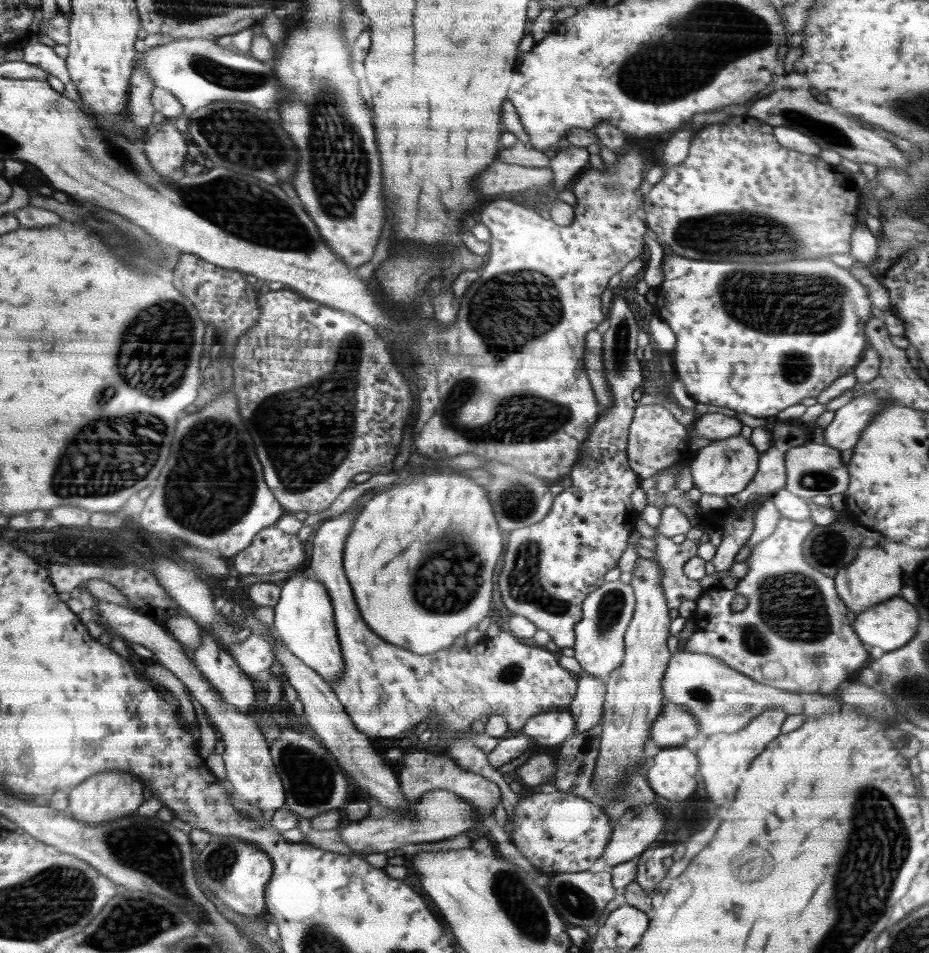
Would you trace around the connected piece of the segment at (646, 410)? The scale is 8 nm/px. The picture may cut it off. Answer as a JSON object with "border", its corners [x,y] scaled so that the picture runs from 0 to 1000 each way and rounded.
{"border":[[[689,425],[685,429],[684,441],[679,443],[678,456],[676,458],[676,481],[679,489],[691,502],[701,501],[718,492],[732,481],[732,474],[741,468],[741,451],[734,447],[715,425]]]}

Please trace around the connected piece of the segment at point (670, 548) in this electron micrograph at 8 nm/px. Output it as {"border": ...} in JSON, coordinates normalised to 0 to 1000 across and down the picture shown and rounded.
{"border":[[[709,556],[705,568],[707,590],[714,597],[714,622],[718,626],[719,638],[728,643],[736,630],[748,631],[759,621],[750,609],[745,609],[735,601],[736,591],[750,582],[752,570],[738,565],[735,570],[728,571]]]}

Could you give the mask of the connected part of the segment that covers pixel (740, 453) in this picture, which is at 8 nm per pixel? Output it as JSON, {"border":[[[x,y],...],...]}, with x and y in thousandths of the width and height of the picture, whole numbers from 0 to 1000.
{"border":[[[801,458],[767,463],[762,468],[746,475],[741,482],[746,499],[746,509],[755,517],[770,518],[771,520],[781,522],[799,517],[808,508],[807,504],[813,502],[816,481],[818,481],[818,476],[809,468],[808,462],[801,460]]]}

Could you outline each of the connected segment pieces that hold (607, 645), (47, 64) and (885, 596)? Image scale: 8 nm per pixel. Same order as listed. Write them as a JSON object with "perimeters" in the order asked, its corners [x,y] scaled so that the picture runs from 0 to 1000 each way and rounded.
{"perimeters":[[[[667,608],[650,612],[645,619],[639,620],[639,622],[631,627],[628,632],[628,648],[619,660],[620,673],[617,678],[618,690],[623,695],[625,703],[651,714],[660,703],[663,703],[671,697],[673,687],[673,664],[675,663],[676,656],[678,656],[681,651],[685,634],[686,627],[684,619],[680,619],[678,613],[670,612]]],[[[41,39],[34,40],[26,50],[25,64],[38,67],[51,73],[56,80],[61,80],[69,87],[70,102],[86,107],[85,97],[74,81],[70,63],[62,60],[56,52],[56,49],[41,43]]],[[[949,574],[945,575],[926,575],[924,583],[917,592],[911,596],[904,596],[899,604],[900,620],[905,629],[918,640],[920,644],[929,640],[936,639],[938,636],[958,631],[967,626],[967,621],[971,617],[969,609],[969,594],[960,588],[956,588],[956,581]]]]}

